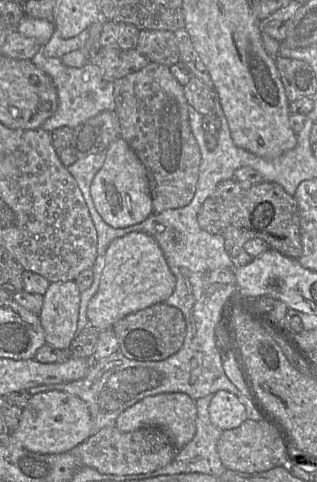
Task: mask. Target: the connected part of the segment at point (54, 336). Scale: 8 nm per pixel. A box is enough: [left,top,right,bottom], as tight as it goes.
[39,281,81,351]

